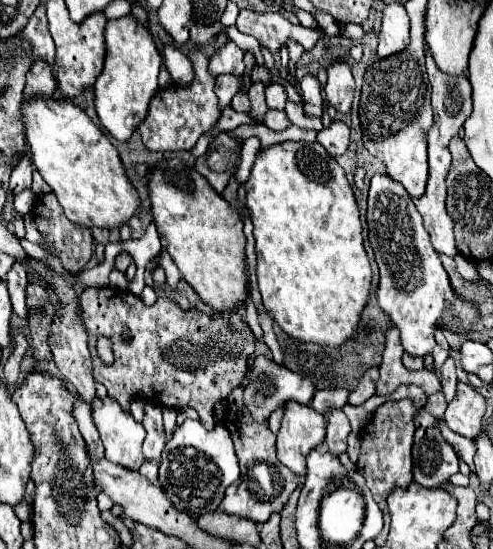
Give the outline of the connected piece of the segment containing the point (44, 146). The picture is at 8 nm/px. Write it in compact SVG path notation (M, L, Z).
M30 97L22 99L20 113L24 123L24 139L32 151L34 167L50 185L52 193L58 197L58 203L64 209L64 215L72 223L112 229L124 225L134 215L134 209L138 209L138 193L124 173L124 165L118 157L116 147L78 105L74 105L70 99L58 101L56 97Z

